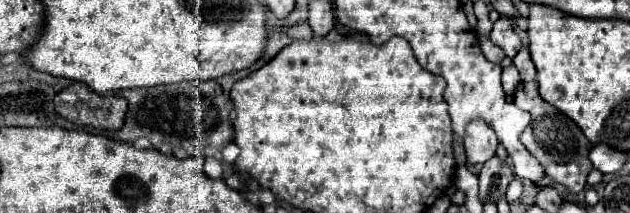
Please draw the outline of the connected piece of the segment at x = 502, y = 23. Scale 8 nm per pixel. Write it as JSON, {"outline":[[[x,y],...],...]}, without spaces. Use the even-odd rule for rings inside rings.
{"outline":[[[501,17],[493,23],[493,31],[491,31],[491,41],[501,47],[505,51],[507,57],[515,57],[521,49],[521,39],[519,35],[515,33],[513,25],[511,25],[511,19],[509,17]]]}

